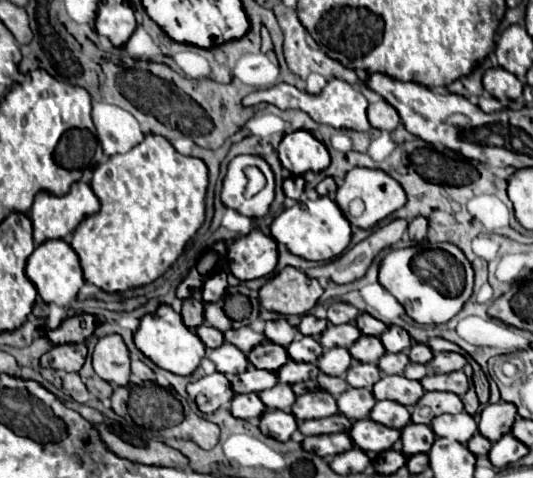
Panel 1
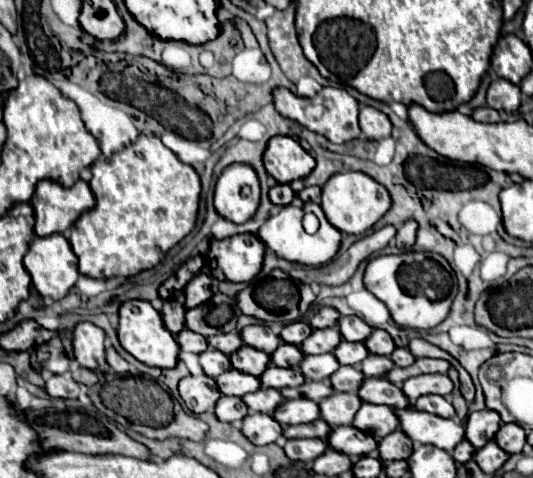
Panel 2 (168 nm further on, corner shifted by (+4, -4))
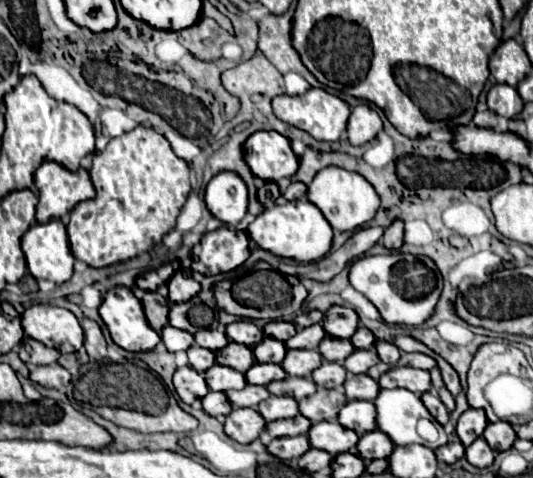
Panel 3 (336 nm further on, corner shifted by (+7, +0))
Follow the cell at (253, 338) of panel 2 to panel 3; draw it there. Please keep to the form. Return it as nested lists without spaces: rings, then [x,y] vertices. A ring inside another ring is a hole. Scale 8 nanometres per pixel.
[[[240,320],[240,322],[228,324],[228,326],[226,326],[226,336],[228,336],[232,342],[244,344],[244,346],[248,346],[248,348],[254,348],[254,346],[260,344],[262,338],[264,338],[262,330],[260,330],[256,324],[248,322],[248,320]]]

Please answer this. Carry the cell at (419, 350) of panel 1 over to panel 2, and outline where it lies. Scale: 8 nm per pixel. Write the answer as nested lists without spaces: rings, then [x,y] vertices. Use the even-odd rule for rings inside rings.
[[[395,348],[395,352],[391,354],[391,360],[397,366],[411,366],[415,362],[415,356],[409,352],[409,348]]]

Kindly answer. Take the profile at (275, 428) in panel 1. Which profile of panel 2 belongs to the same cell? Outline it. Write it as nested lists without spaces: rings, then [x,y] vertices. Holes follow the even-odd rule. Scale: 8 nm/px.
[[[247,414],[243,418],[243,434],[257,446],[263,444],[271,444],[275,442],[279,436],[283,436],[283,428],[281,424],[269,416],[269,414]]]

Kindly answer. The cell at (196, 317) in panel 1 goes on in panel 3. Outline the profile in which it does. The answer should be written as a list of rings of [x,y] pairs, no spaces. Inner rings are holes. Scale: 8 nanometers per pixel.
[[[144,292],[142,300],[144,316],[148,316],[148,324],[160,332],[168,324],[168,300],[158,292]]]

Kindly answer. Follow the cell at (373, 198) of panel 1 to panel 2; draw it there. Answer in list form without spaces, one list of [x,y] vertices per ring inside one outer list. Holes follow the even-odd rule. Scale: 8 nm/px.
[[[343,172],[335,174],[327,180],[321,194],[321,208],[327,216],[327,220],[345,234],[357,234],[361,236],[367,232],[377,220],[381,220],[389,208],[391,208],[391,196],[383,184],[375,182],[365,172]]]

